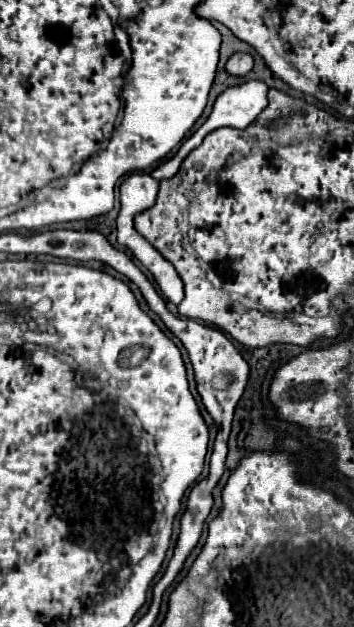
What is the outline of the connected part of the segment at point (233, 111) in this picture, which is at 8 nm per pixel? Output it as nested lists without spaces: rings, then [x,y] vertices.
[[[251,79],[251,81],[247,81],[247,83],[241,83],[241,85],[227,87],[227,89],[217,97],[217,101],[215,101],[215,105],[213,105],[213,111],[211,111],[211,115],[207,117],[207,121],[179,147],[179,151],[175,153],[175,157],[171,157],[171,159],[167,159],[165,163],[157,165],[157,167],[151,171],[151,175],[153,175],[155,179],[173,177],[173,175],[179,171],[179,165],[183,163],[183,159],[185,159],[195,147],[201,145],[201,141],[205,139],[205,135],[209,135],[209,133],[215,131],[215,129],[219,129],[219,127],[245,129],[247,125],[251,125],[251,123],[257,119],[257,115],[267,107],[267,91],[269,91],[269,87],[265,85],[265,81],[255,81],[255,79]]]

